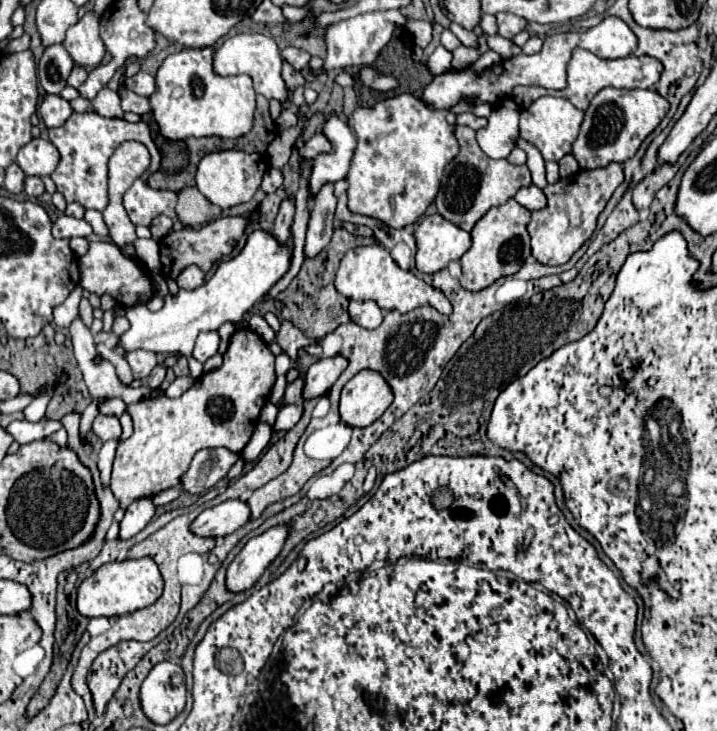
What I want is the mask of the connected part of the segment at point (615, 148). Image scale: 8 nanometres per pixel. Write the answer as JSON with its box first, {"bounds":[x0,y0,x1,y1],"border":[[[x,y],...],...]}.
{"bounds":[573,88,669,170],"border":[[[603,88],[585,110],[581,132],[573,144],[573,156],[583,170],[601,168],[611,162],[625,162],[633,158],[641,142],[659,126],[669,112],[669,102],[657,96],[655,90],[617,90]]]}

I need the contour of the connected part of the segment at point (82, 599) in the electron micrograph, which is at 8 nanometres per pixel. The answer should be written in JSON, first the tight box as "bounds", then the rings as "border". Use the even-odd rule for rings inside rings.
{"bounds":[77,556,163,618],"border":[[[145,556],[139,560],[109,562],[85,578],[77,594],[77,610],[87,618],[97,616],[123,616],[145,606],[151,606],[163,592],[163,578],[153,558]]]}

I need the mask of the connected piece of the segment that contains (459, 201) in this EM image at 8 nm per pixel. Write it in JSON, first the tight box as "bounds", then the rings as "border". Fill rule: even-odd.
{"bounds":[435,126,531,230],"border":[[[455,126],[455,136],[459,142],[459,154],[445,166],[441,188],[435,198],[437,212],[449,222],[461,226],[463,230],[471,230],[475,222],[489,212],[493,206],[505,204],[513,198],[521,188],[531,186],[531,172],[525,164],[515,166],[507,160],[489,158],[475,140],[475,130],[467,126]]]}

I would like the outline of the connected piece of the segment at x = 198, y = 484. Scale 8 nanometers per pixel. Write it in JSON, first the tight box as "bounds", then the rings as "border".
{"bounds":[183,448,239,494],"border":[[[207,448],[199,450],[189,466],[189,470],[183,474],[183,490],[191,494],[201,494],[209,488],[213,488],[219,480],[223,480],[229,472],[229,468],[239,460],[235,452],[229,452],[227,448]]]}

